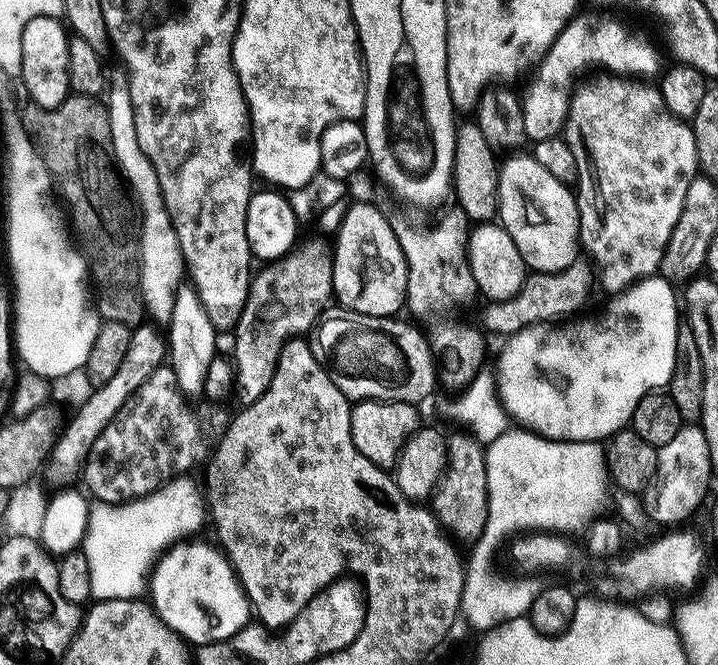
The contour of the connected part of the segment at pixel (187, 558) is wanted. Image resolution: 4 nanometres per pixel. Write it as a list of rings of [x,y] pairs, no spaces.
[[[181,542],[175,544],[157,561],[155,568],[150,577],[150,603],[156,609],[156,613],[160,615],[160,620],[163,621],[168,628],[174,629],[180,636],[183,636],[185,641],[191,645],[199,646],[201,644],[216,644],[220,640],[229,640],[235,632],[242,630],[245,624],[250,620],[250,605],[247,596],[244,594],[244,589],[240,586],[240,581],[237,580],[235,572],[232,570],[232,565],[229,563],[228,557],[219,547],[211,548],[208,544],[192,544],[196,542]]]

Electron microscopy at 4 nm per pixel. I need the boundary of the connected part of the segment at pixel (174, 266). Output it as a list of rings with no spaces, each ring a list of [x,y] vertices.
[[[120,83],[111,88],[112,85],[106,92],[106,97],[108,96],[106,107],[110,118],[112,154],[117,169],[122,173],[123,179],[127,181],[134,193],[134,200],[141,215],[138,263],[140,265],[142,305],[144,304],[145,310],[153,316],[151,319],[157,325],[164,326],[169,323],[171,312],[174,310],[176,292],[186,280],[183,250],[179,246],[178,234],[175,233],[170,214],[167,213],[164,205],[162,186],[158,186],[158,174],[154,170],[150,158],[146,158],[146,154],[142,154],[142,146],[138,146],[138,130],[134,126],[134,106],[127,87]]]

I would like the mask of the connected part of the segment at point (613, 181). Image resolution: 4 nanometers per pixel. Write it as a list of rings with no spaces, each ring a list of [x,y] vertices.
[[[632,78],[612,79],[616,80],[602,81],[600,88],[592,84],[584,84],[581,88],[579,85],[570,96],[576,101],[576,112],[570,116],[571,123],[576,132],[584,128],[579,139],[588,136],[587,144],[596,148],[596,161],[590,164],[590,168],[592,172],[600,168],[600,188],[604,188],[604,200],[608,200],[608,208],[612,208],[604,220],[580,217],[580,243],[585,253],[600,259],[604,274],[601,278],[599,275],[598,280],[608,294],[622,292],[636,281],[659,273],[664,248],[670,242],[670,234],[674,234],[674,226],[678,226],[682,202],[686,202],[686,190],[690,190],[690,182],[698,175],[692,125],[671,112],[663,100],[661,89],[635,84]]]

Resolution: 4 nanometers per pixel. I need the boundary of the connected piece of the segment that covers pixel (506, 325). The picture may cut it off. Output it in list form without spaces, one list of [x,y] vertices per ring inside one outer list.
[[[583,262],[571,264],[561,272],[532,272],[524,279],[522,290],[514,298],[498,300],[487,305],[483,327],[489,333],[497,332],[500,338],[507,338],[532,324],[560,322],[565,318],[575,317],[579,313],[576,311],[587,302],[588,295],[592,292],[592,280],[594,284],[592,268]]]

